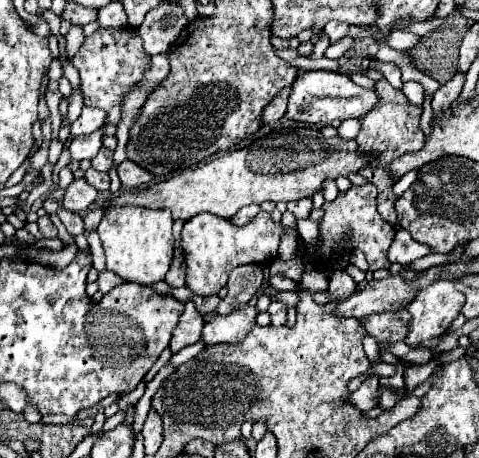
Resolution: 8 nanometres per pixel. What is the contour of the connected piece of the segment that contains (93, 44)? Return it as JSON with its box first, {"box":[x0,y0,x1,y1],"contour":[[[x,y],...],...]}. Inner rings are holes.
{"box":[72,28,150,124],"contour":[[[100,28],[82,42],[80,50],[72,58],[72,64],[82,78],[84,104],[102,108],[108,114],[106,122],[118,124],[122,112],[122,96],[142,80],[144,70],[150,64],[150,56],[144,54],[142,40],[132,28]]]}

